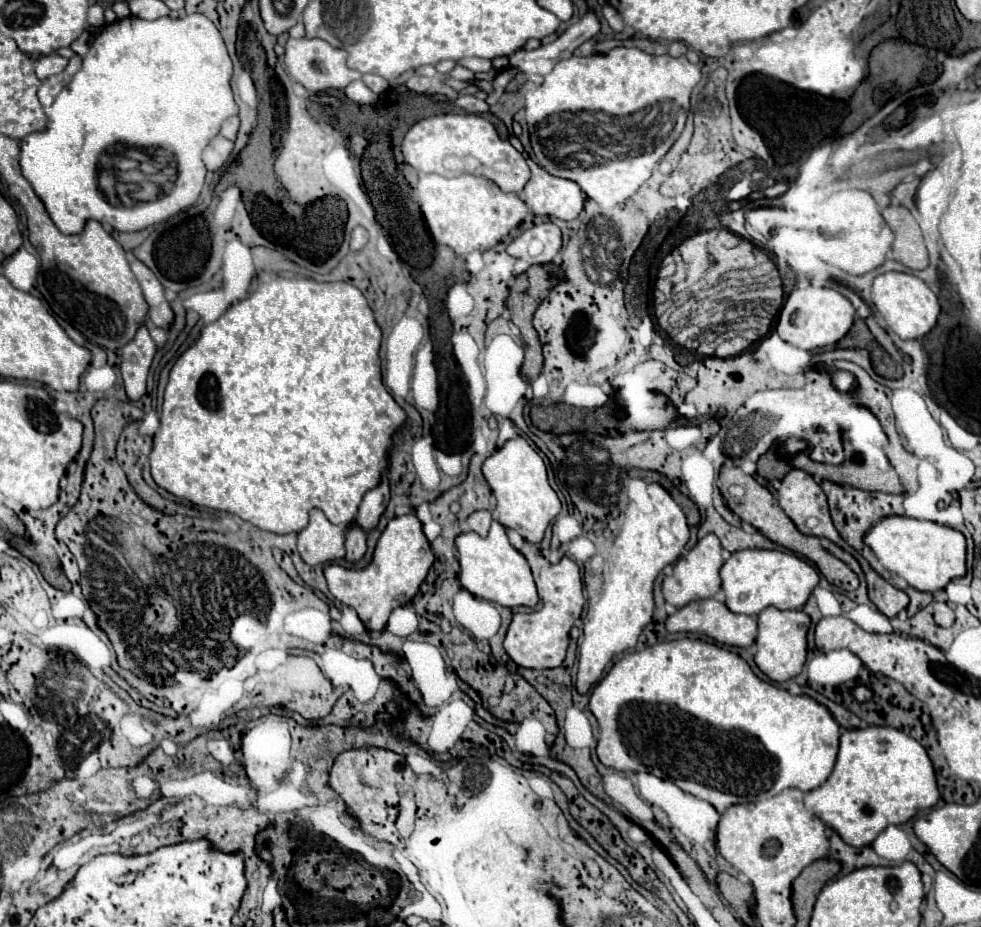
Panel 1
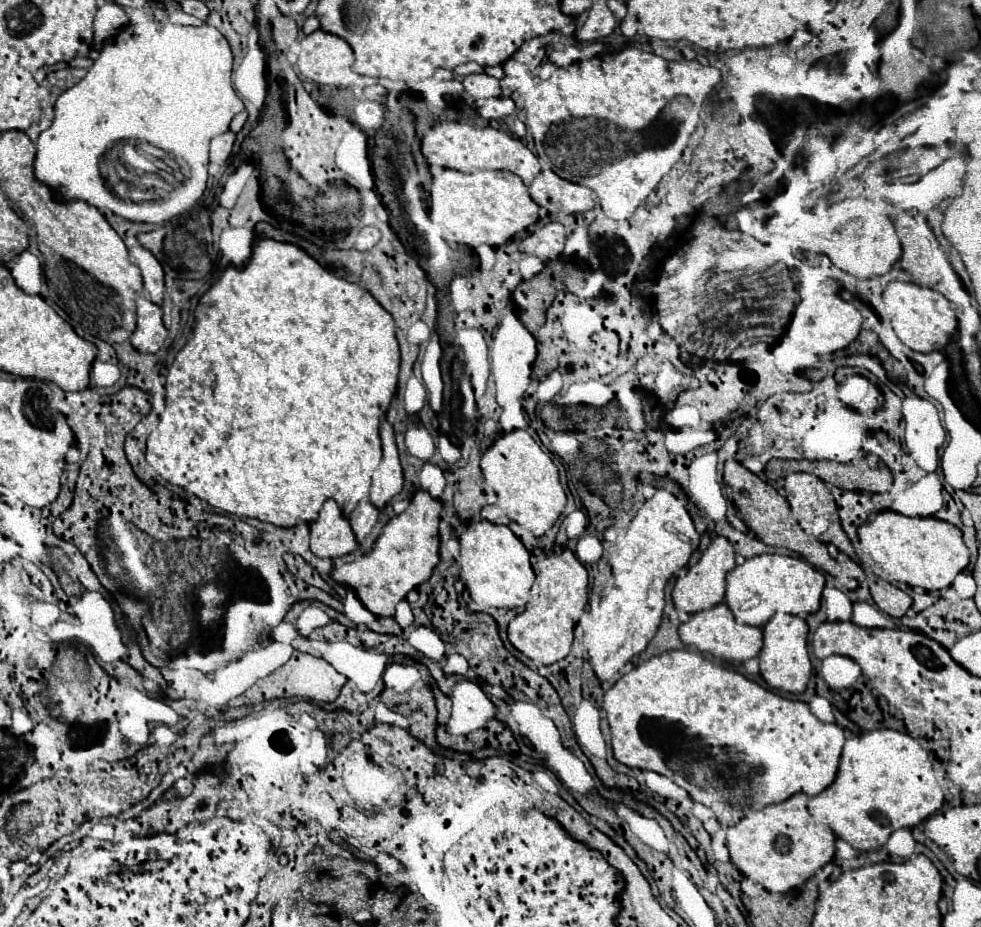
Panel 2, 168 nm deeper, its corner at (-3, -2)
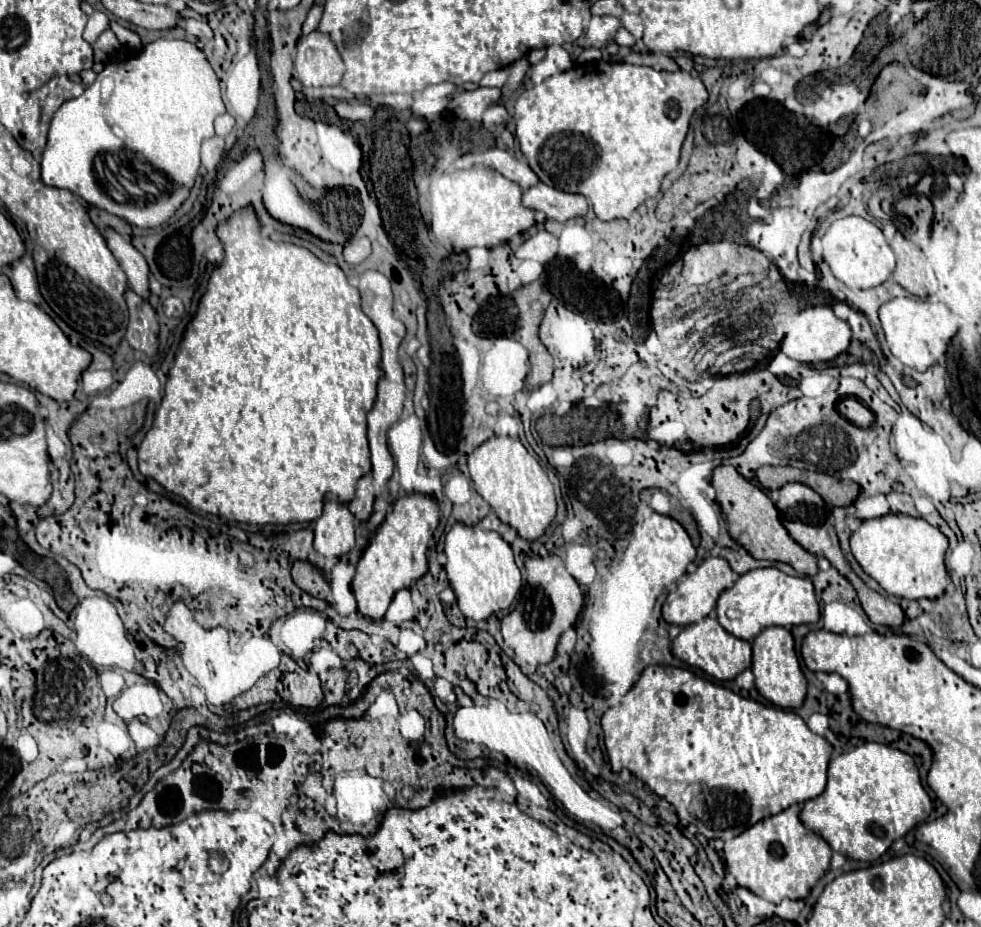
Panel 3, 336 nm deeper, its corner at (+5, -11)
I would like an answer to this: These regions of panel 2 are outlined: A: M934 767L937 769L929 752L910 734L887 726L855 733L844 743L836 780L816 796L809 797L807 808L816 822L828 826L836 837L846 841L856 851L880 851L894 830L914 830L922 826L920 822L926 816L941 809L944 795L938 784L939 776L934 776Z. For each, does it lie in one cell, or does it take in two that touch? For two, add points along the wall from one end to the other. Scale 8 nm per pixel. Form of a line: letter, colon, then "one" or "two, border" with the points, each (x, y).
A: one

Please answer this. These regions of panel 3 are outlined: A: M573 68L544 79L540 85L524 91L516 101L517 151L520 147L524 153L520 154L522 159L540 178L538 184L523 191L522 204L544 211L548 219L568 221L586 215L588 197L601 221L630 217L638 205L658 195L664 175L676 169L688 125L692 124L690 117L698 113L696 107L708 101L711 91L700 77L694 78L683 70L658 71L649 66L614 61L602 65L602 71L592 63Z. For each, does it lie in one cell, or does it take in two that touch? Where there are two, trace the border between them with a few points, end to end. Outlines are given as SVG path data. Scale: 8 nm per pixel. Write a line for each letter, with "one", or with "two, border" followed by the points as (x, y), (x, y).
A: two, border (540, 182), (568, 192), (577, 192), (585, 197)

